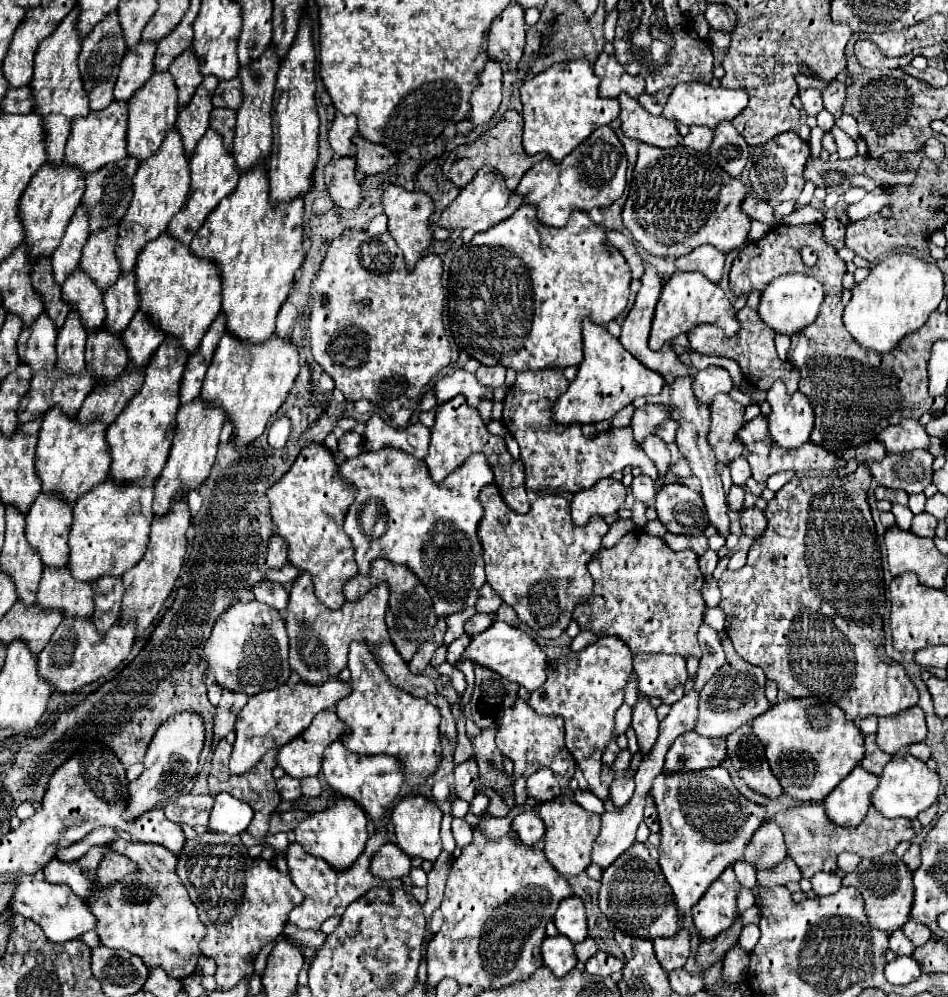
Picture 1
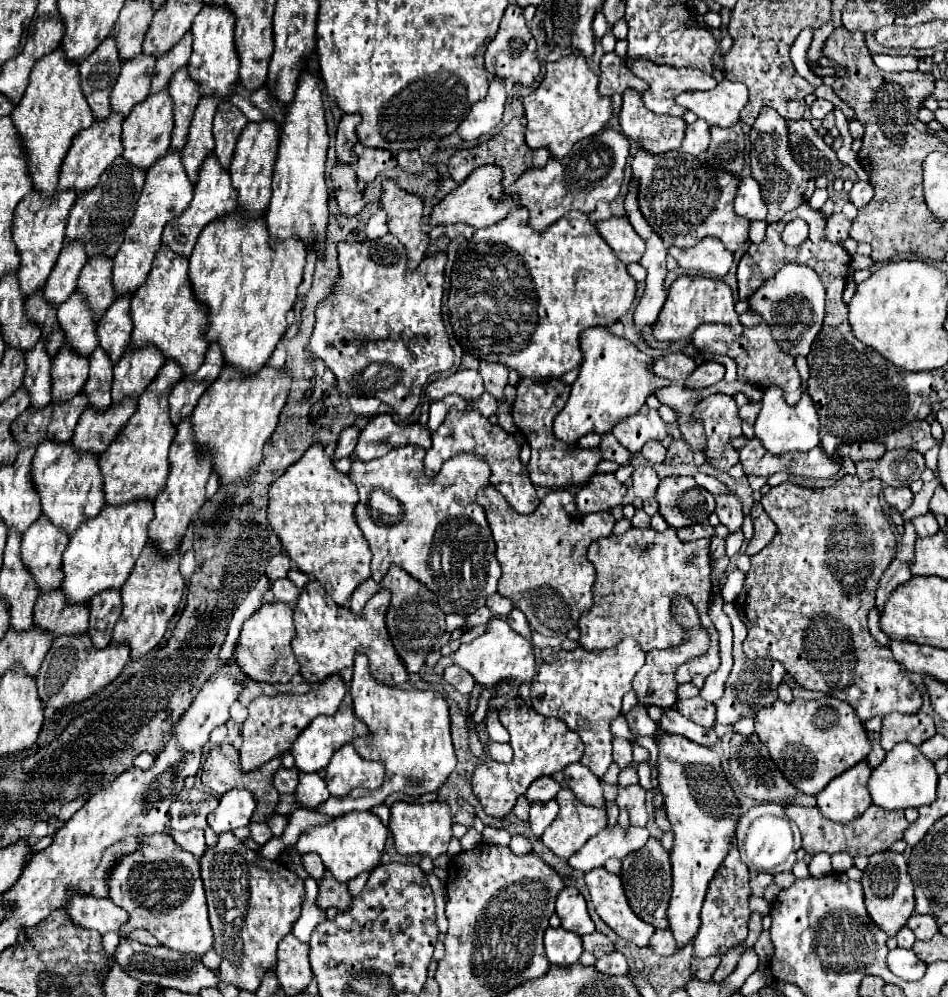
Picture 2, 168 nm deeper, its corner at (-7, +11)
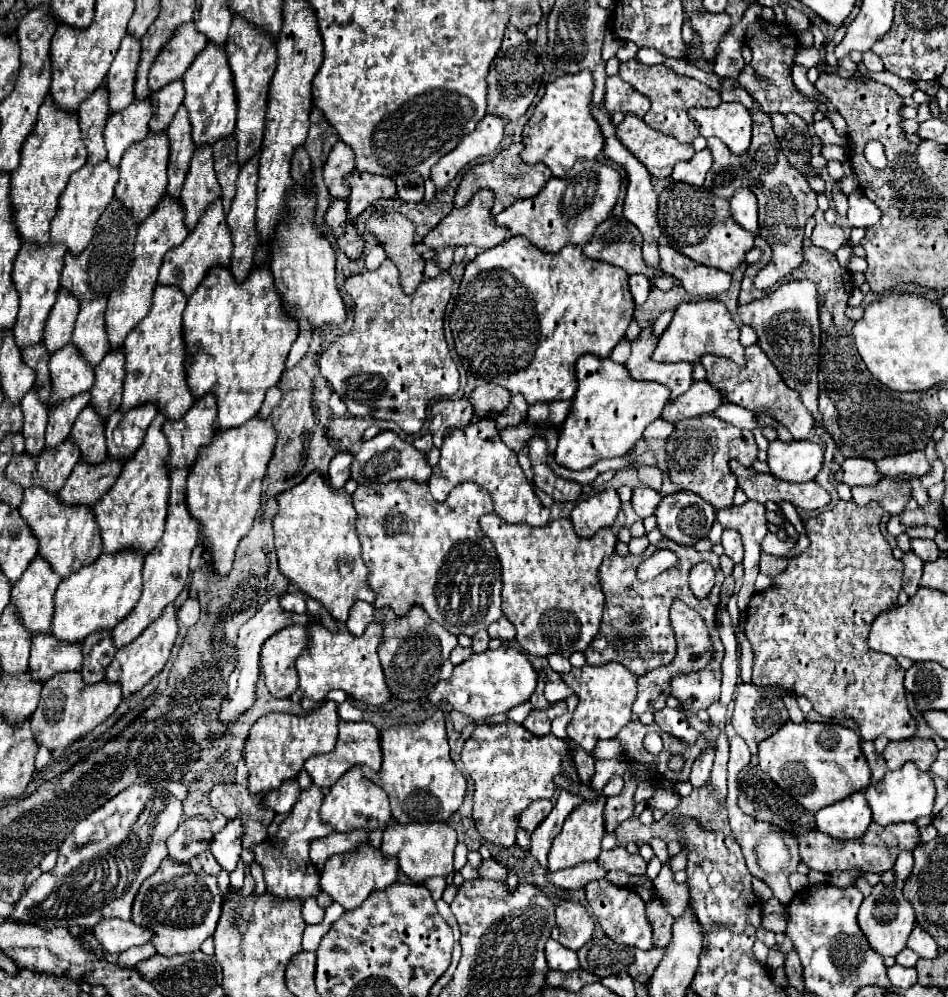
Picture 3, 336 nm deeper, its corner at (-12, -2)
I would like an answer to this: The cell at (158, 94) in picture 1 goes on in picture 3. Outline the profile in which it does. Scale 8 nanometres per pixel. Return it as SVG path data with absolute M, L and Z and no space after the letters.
M148 134L144 142L136 142L124 152L120 162L120 180L116 184L116 196L132 212L136 222L142 222L158 204L166 192L166 168L168 168L168 134Z

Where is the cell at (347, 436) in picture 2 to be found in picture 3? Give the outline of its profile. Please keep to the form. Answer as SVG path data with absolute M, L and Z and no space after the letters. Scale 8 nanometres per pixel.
M338 452L332 462L330 462L330 470L328 470L328 482L332 488L342 488L346 484L346 480L350 478L350 462L352 462L352 454L350 452Z

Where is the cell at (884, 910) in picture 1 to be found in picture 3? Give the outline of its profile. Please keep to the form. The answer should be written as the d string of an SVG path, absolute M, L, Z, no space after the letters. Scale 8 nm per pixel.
M876 884L872 894L864 898L860 912L858 912L858 926L866 934L870 946L882 956L898 956L906 948L906 940L914 928L916 916L912 904L902 896L902 884Z

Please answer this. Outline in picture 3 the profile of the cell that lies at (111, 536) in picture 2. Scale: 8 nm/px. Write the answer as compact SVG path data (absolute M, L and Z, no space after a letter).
M124 550L124 554L100 554L92 566L76 570L72 578L62 580L54 596L56 612L52 620L52 634L64 642L76 642L100 628L112 630L124 616L130 614L140 598L142 562L144 558L140 558L140 554L128 554L128 550Z

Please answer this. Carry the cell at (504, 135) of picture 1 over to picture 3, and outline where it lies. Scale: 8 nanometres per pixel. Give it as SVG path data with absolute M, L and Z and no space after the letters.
M518 142L518 144L512 144L504 150L500 150L496 154L496 158L488 160L488 162L482 162L482 164L476 164L472 168L466 170L466 174L462 176L462 182L456 190L456 196L454 196L454 206L456 208L462 208L468 204L468 200L472 198L472 194L476 194L480 188L490 188L496 196L494 196L494 206L492 206L492 216L496 216L498 212L502 212L504 208L508 208L512 202L520 200L520 198L532 198L536 196L544 184L548 182L548 178L552 176L548 166L544 164L528 164L520 158L520 152L524 150L524 144Z

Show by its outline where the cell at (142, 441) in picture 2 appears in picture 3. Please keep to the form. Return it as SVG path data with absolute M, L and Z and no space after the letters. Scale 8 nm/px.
M158 412L146 430L142 446L134 452L132 458L128 458L114 486L92 506L92 512L100 526L104 552L142 548L142 552L148 554L162 538L166 510L168 510L168 494L170 494L170 476L166 466L170 448L162 432L164 422L166 422L164 414Z

